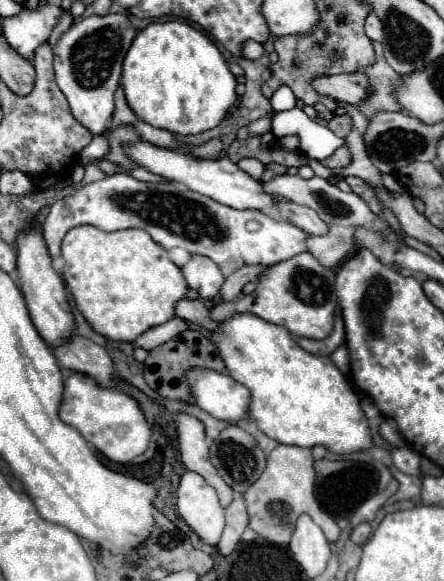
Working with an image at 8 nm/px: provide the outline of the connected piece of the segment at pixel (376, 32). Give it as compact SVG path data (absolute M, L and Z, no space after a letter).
M368 16L366 18L366 36L372 40L382 40L384 38L384 26L380 24L378 16Z

